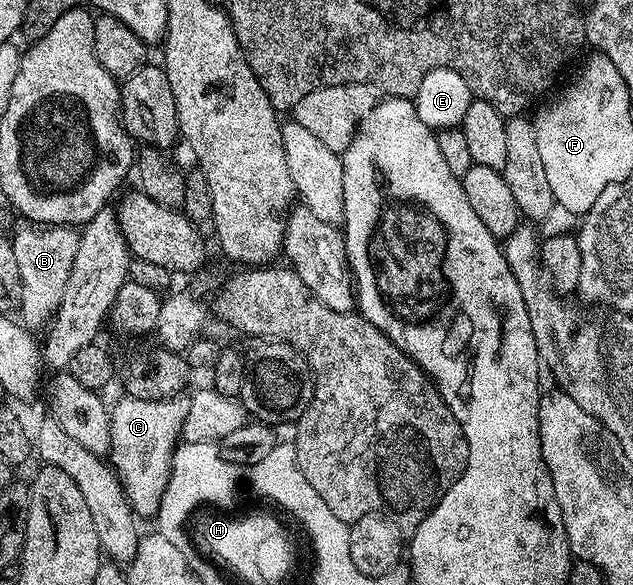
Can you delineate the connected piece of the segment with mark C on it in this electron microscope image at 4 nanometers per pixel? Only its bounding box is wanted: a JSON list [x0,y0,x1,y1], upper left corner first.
[107,396,189,518]

